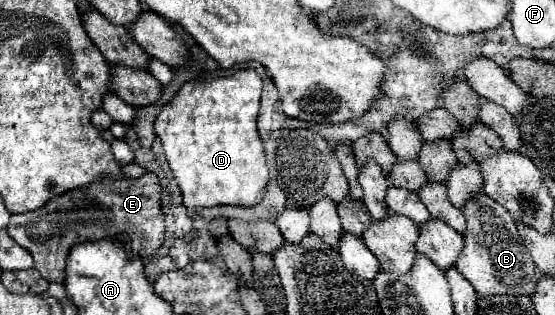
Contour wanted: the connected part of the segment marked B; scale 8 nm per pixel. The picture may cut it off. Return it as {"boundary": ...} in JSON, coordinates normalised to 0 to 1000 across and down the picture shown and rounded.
{"boundary":[[[870,606],[852,613],[831,670],[841,695],[841,733],[834,746],[838,797],[831,803],[831,822],[823,822],[827,867],[849,892],[849,905],[863,937],[892,937],[892,930],[957,937],[964,917],[964,892],[971,879],[968,867],[971,854],[957,829],[946,771],[939,771],[939,752],[917,670],[910,670],[903,644],[888,638]]]}

